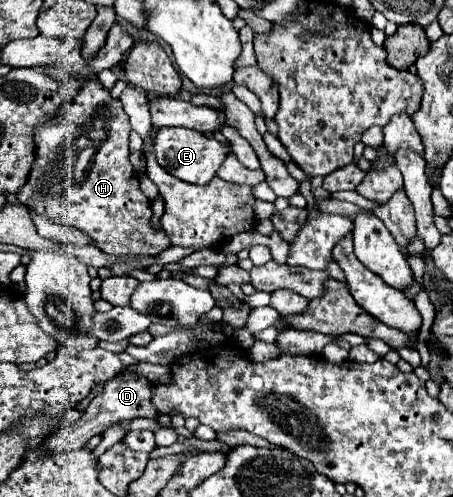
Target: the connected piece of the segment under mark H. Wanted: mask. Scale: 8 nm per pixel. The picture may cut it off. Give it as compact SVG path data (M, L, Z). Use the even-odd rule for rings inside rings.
M91 77L81 83L81 89L73 101L67 103L65 111L53 121L53 125L55 127L47 127L47 123L43 123L35 129L35 163L31 167L27 185L23 185L17 195L19 201L33 207L41 215L47 215L55 223L85 231L103 253L137 257L135 263L125 261L111 265L115 275L129 275L131 269L147 269L151 265L147 257L167 249L169 239L163 231L153 231L151 227L151 201L139 189L139 177L129 161L131 123L123 111L123 103L119 103L119 99L115 99L97 77Z

